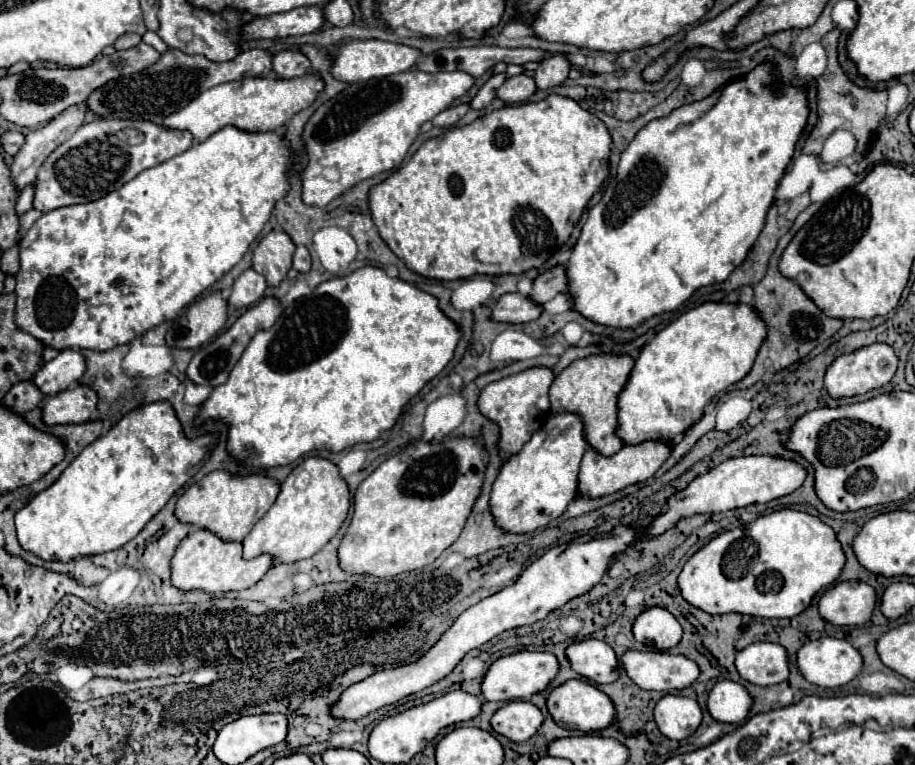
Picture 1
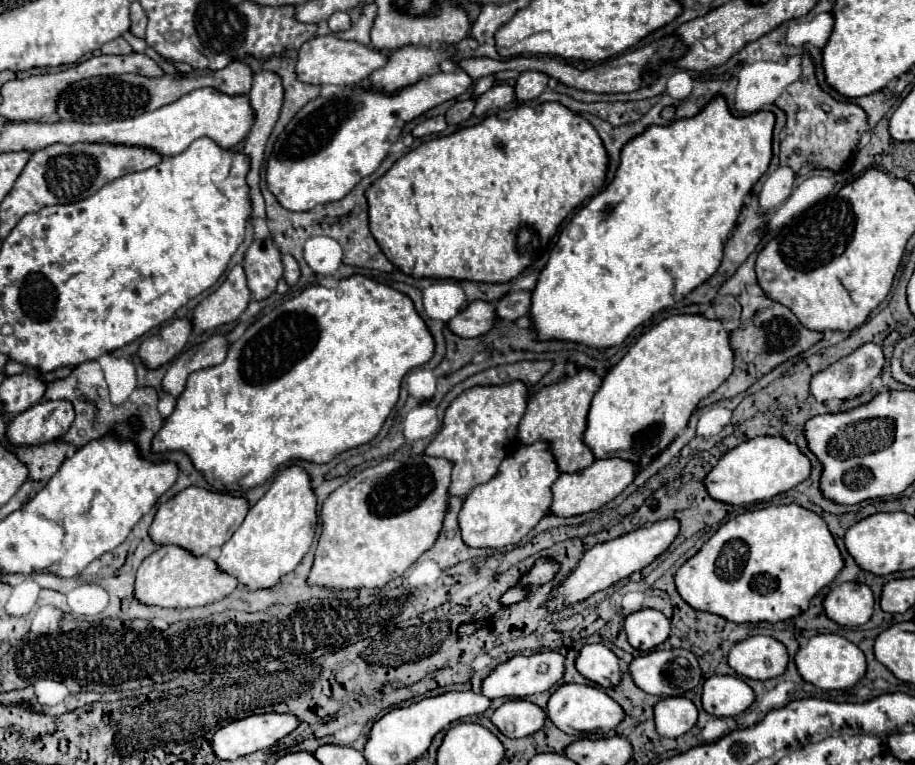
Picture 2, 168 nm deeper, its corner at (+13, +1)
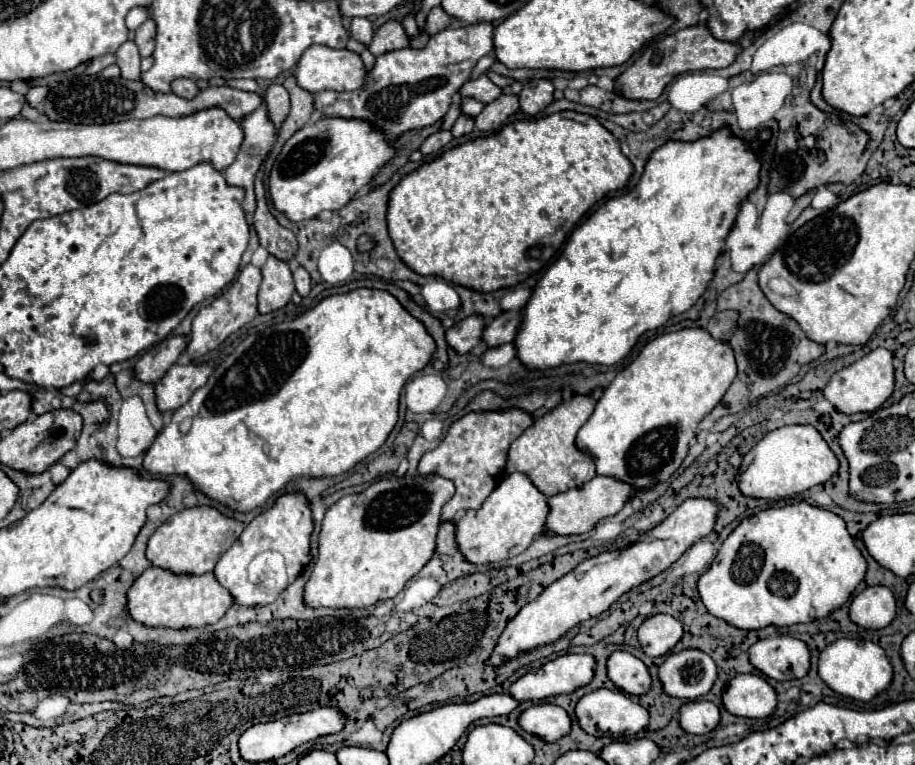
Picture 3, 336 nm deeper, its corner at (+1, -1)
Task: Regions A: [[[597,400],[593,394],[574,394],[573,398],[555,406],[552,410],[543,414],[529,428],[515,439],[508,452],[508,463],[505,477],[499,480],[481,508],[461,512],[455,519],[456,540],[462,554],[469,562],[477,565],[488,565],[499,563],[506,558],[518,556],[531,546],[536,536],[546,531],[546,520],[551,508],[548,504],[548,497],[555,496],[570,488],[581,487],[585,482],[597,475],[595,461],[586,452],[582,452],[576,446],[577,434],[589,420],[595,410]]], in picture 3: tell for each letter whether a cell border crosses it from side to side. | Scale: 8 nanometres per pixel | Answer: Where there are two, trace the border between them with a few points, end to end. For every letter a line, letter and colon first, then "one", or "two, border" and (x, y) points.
A: two, border (507, 474), (515, 470), (522, 471), (548, 496)

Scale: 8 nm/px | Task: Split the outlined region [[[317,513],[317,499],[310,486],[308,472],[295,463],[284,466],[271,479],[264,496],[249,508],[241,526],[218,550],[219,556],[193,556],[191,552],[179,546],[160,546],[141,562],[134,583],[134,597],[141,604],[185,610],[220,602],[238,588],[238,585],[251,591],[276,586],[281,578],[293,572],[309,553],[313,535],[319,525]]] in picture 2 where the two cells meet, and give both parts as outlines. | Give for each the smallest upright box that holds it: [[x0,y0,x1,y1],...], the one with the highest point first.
[[217,463,319,591],[134,546,238,610]]

